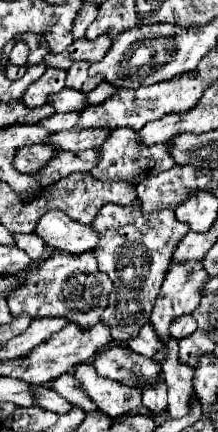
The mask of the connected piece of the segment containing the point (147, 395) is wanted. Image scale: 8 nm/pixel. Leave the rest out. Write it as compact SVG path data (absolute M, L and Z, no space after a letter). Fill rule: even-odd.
M158 385L158 389L142 389L142 403L154 415L162 415L168 409L166 385Z

